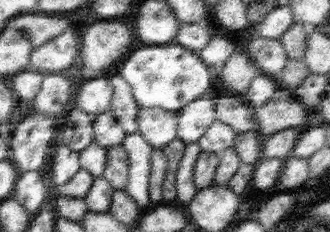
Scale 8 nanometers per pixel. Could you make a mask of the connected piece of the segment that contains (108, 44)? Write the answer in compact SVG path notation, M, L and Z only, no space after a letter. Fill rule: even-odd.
M122 19L91 24L89 30L83 30L79 39L78 66L91 70L103 70L119 60L123 54L129 54L129 48L135 46L134 35L125 27Z

